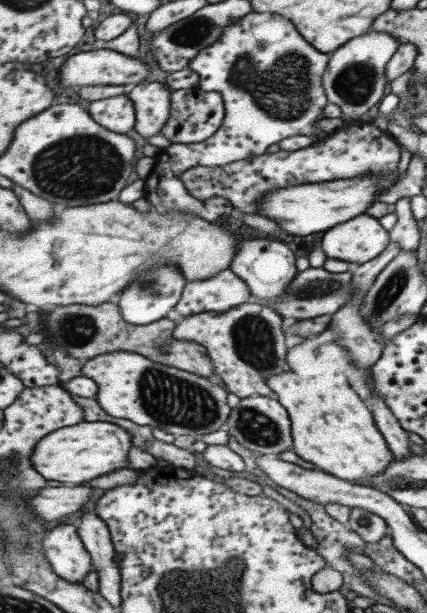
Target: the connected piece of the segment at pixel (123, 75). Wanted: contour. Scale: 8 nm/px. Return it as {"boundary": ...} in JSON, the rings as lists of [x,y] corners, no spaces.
{"boundary":[[[95,48],[93,50],[78,52],[67,57],[67,61],[59,67],[59,79],[61,83],[68,86],[76,86],[79,89],[83,86],[95,85],[123,85],[132,87],[144,81],[147,77],[145,65],[133,56],[116,52],[107,48]]]}

